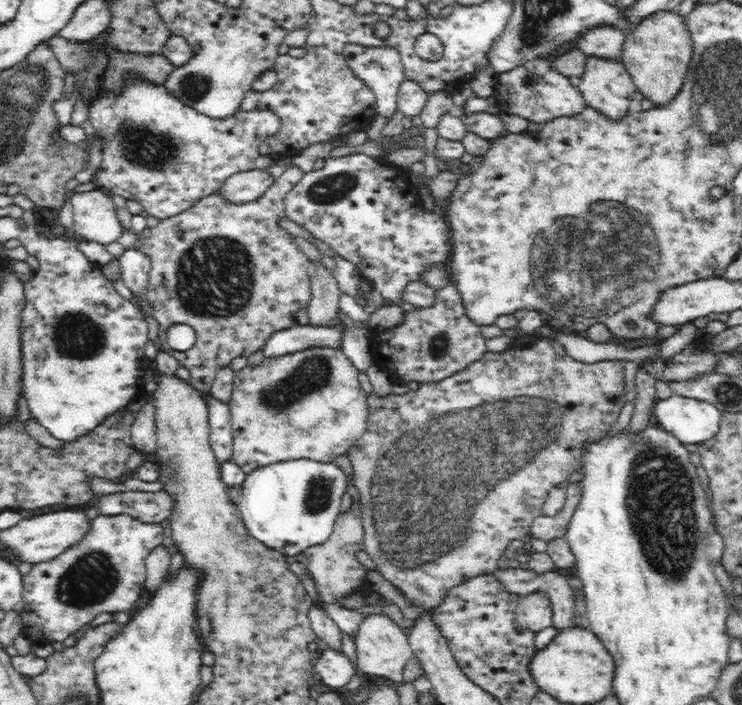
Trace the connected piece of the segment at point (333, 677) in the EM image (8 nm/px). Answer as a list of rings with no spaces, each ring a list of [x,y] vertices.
[[[327,645],[321,646],[323,654],[313,668],[322,682],[332,689],[341,689],[355,676],[356,671],[352,660],[342,652],[336,652]]]

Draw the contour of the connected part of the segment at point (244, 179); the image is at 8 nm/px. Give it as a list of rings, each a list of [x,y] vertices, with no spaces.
[[[255,169],[234,174],[220,190],[232,202],[254,201],[263,196],[277,182],[268,170]]]

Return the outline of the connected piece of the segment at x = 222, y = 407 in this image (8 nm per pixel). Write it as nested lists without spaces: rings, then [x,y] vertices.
[[[205,395],[209,424],[209,443],[218,463],[231,461],[233,432],[229,406],[212,395]]]

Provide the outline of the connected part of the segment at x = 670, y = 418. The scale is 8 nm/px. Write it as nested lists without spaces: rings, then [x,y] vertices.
[[[672,394],[653,404],[655,421],[684,444],[700,444],[719,429],[721,410],[711,402]]]

